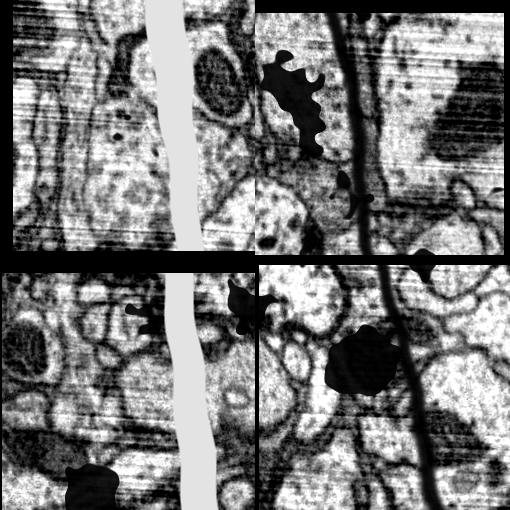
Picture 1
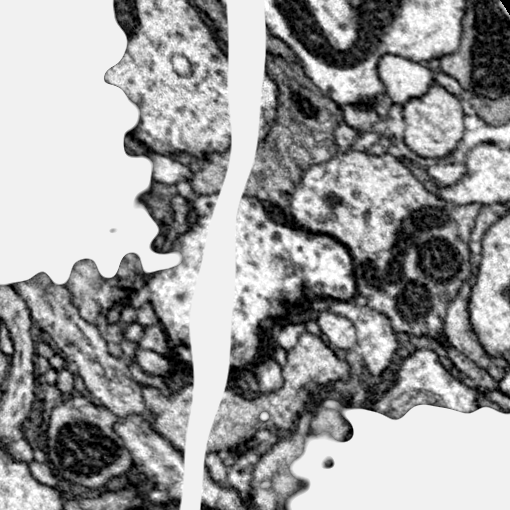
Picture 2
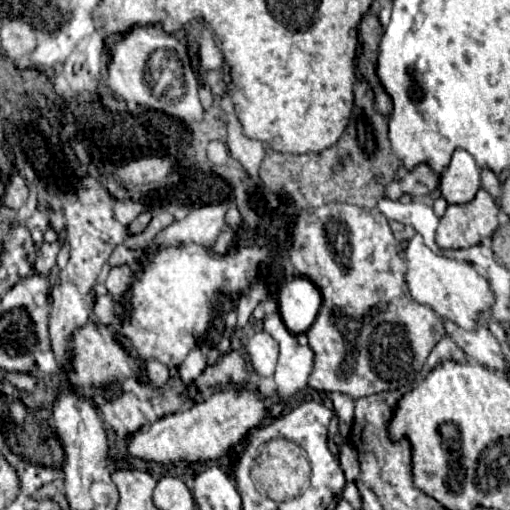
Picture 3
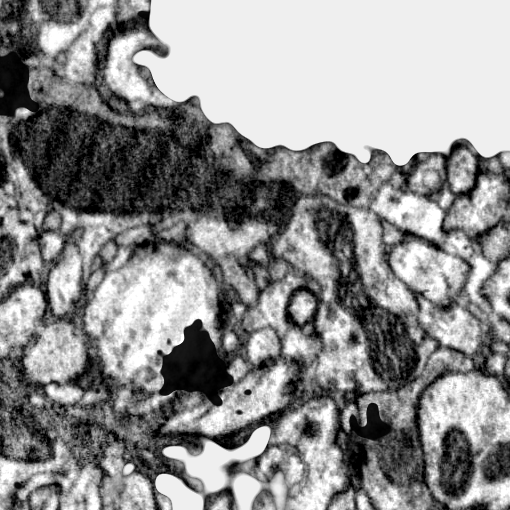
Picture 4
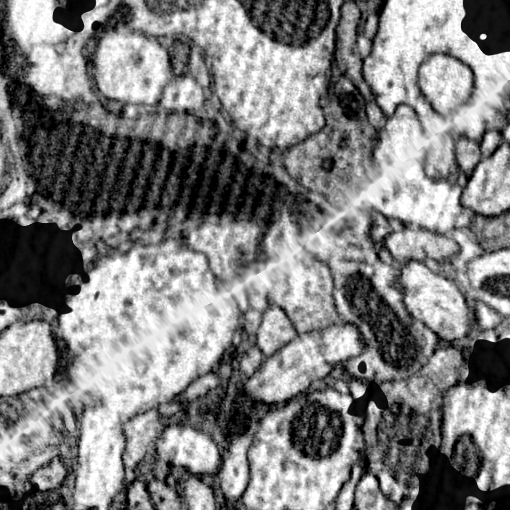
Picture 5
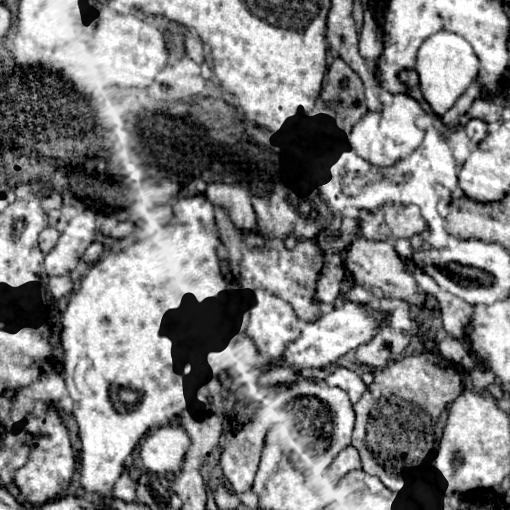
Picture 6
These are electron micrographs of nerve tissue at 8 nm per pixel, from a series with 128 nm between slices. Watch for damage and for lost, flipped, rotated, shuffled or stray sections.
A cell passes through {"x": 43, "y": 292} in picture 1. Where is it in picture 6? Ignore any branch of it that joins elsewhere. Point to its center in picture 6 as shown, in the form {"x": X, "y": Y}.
{"x": 49, "y": 238}

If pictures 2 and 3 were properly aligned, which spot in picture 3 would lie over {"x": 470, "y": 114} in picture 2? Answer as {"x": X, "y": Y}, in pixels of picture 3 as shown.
{"x": 494, "y": 246}

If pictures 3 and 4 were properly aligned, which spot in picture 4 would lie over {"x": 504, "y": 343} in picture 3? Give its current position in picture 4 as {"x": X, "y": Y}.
{"x": 504, "y": 343}

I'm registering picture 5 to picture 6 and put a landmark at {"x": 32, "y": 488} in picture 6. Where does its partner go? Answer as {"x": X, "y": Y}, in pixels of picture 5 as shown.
{"x": 34, "y": 475}

